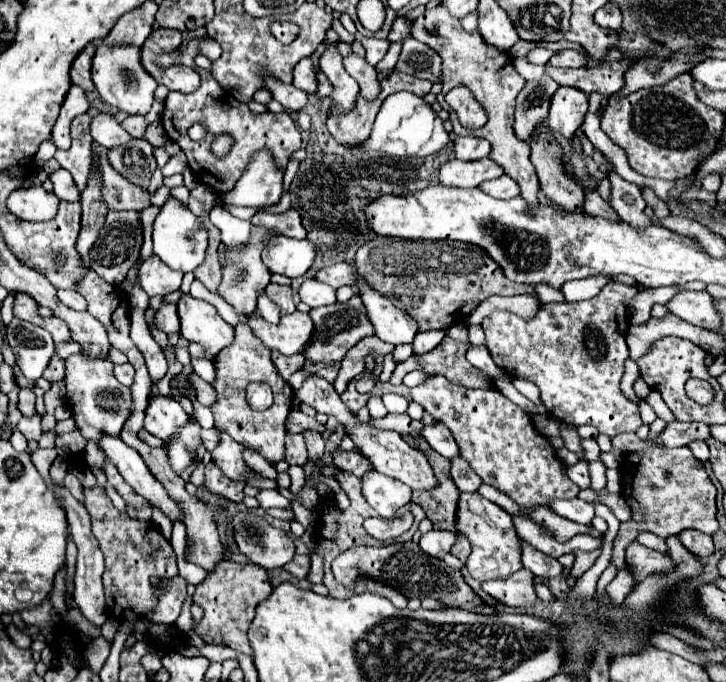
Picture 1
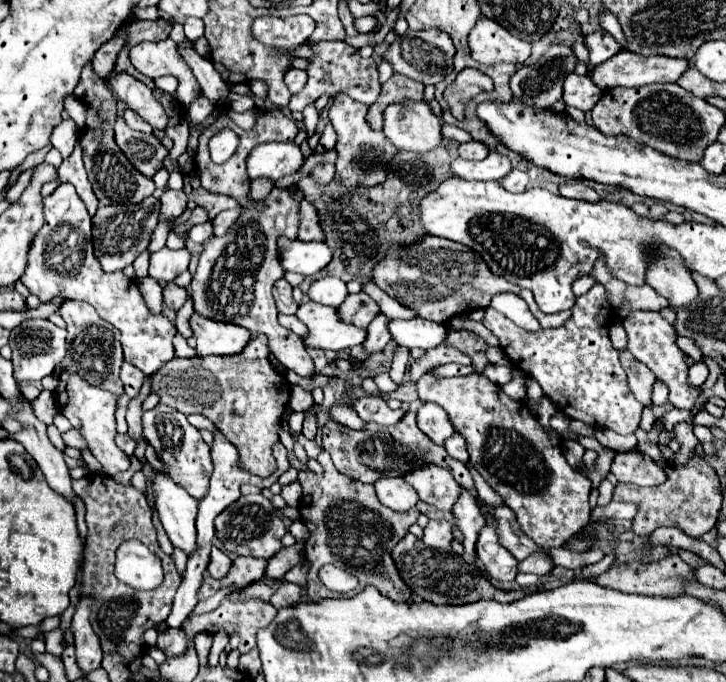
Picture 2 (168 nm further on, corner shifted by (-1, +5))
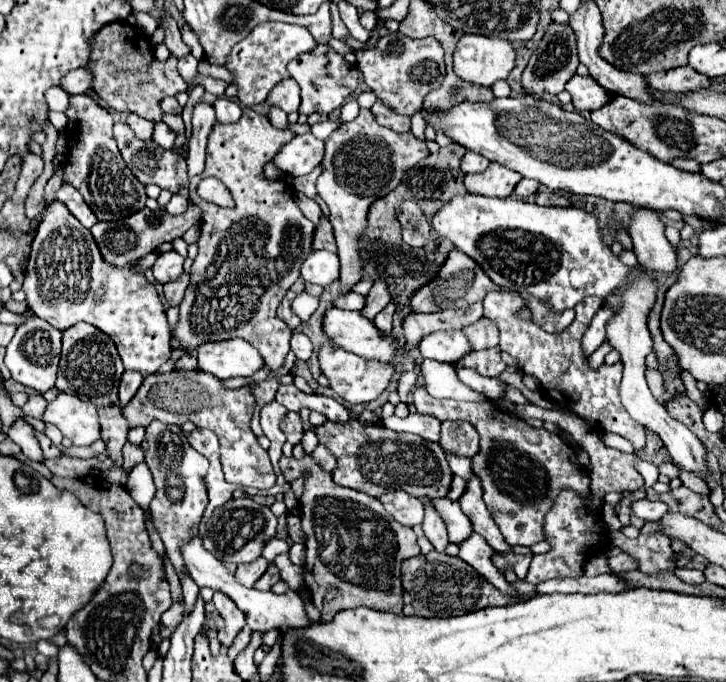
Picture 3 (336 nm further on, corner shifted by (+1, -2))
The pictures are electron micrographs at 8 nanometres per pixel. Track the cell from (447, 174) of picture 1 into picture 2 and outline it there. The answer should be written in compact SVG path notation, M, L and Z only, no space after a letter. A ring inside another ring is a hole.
M492 149L490 155L486 157L486 161L466 161L466 159L456 159L452 165L454 173L462 179L470 179L470 181L500 181L502 177L506 177L512 171L512 163L510 159Z

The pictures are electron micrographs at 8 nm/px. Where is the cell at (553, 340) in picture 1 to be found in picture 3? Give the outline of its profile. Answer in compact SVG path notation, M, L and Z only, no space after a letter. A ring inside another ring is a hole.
M494 290L484 298L484 318L492 320L500 332L500 348L518 360L518 368L524 374L534 376L544 394L558 402L562 410L568 410L582 418L590 428L602 432L614 432L624 436L634 444L636 452L644 450L646 434L644 426L636 424L632 416L628 416L622 400L620 400L620 382L622 382L622 363L602 364L598 370L590 368L588 356L582 350L582 336L588 330L594 314L602 306L602 298L588 298L576 304L576 318L574 322L560 334L548 334L534 322L524 322L514 316L518 308L524 306L524 300L518 292L508 290Z

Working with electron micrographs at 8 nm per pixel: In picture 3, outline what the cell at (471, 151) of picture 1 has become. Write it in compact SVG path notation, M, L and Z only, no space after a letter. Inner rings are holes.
M466 152L464 158L462 158L462 162L460 162L460 168L466 174L468 172L484 172L488 168L488 164L490 164L488 158L484 158L480 154L474 154L474 152Z

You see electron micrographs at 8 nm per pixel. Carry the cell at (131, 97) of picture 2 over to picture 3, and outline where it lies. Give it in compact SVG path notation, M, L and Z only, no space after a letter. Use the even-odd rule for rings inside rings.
M158 120L158 122L154 122L154 132L152 132L152 140L156 142L156 144L160 144L162 148L170 148L172 146L172 142L174 142L174 138L176 138L176 134L162 122L162 120Z

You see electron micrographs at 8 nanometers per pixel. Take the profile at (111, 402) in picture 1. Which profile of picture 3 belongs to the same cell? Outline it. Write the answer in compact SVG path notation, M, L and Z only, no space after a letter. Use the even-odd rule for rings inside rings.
M60 392L56 400L46 406L44 422L58 426L60 432L70 438L74 446L90 446L100 438L96 406L72 394Z

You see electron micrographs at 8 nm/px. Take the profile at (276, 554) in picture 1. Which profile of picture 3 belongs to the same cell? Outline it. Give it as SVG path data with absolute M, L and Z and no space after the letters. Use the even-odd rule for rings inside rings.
M252 498L230 500L222 508L216 508L216 512L206 524L206 534L202 536L202 542L204 548L222 562L234 562L234 564L254 562L258 556L262 556L262 548L272 538L276 538L276 526L278 520L268 506L262 506Z

